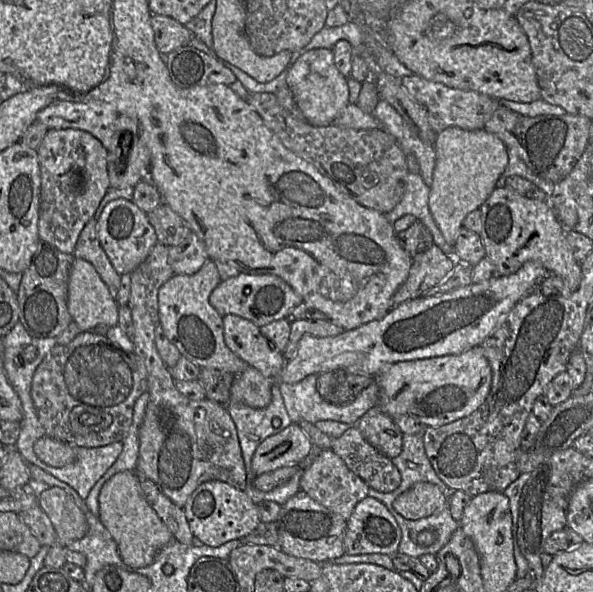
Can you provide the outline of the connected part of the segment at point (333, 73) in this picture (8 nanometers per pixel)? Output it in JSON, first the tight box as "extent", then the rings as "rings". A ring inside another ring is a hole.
{"extent":[285,48,351,127],"rings":[[[315,48],[301,55],[289,69],[285,84],[292,92],[296,109],[306,121],[317,127],[332,125],[340,111],[351,103],[348,77],[335,66],[329,48]]]}

